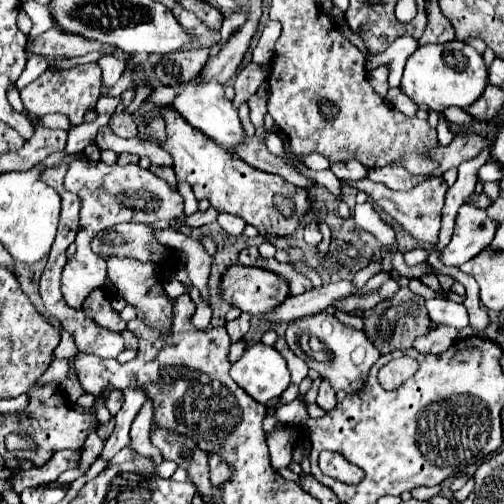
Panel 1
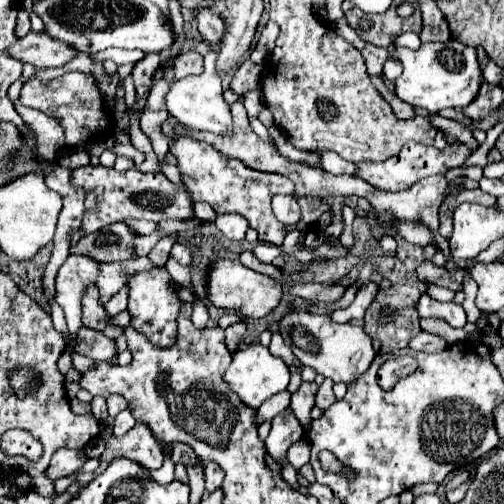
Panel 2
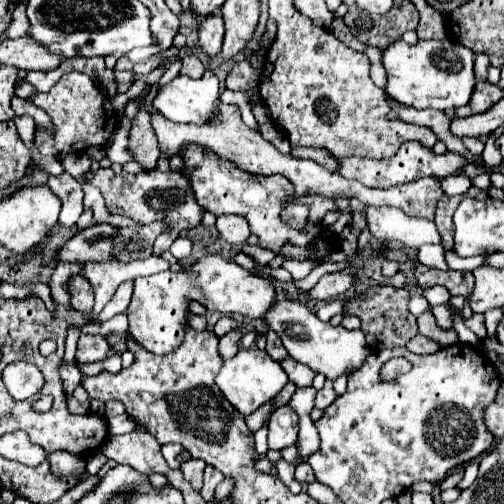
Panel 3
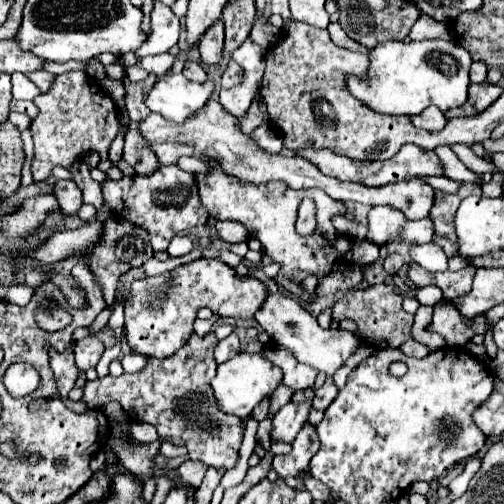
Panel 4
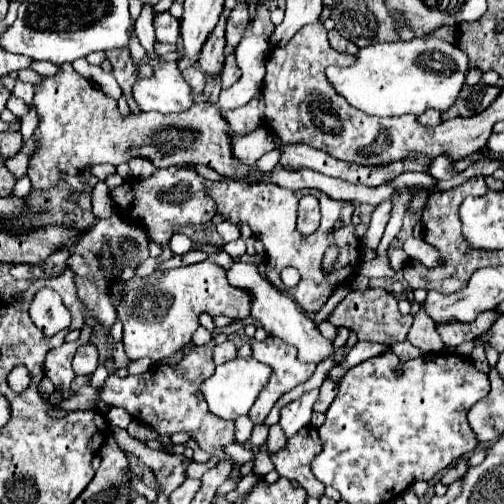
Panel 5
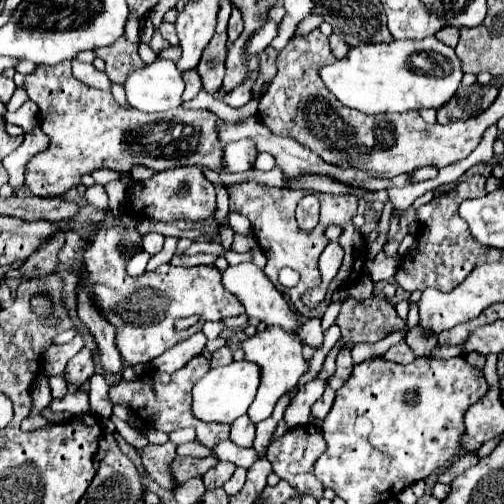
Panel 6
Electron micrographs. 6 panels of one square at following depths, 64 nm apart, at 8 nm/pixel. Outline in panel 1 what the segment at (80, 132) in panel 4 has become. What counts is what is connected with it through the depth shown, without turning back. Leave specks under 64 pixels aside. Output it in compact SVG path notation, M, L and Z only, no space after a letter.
M82 64L74 66L70 70L48 70L42 76L38 76L34 82L30 82L26 88L20 90L20 98L26 110L44 116L50 112L60 112L68 116L72 126L78 126L84 122L84 116L88 110L96 108L96 102L100 98L100 86L102 86L102 70L98 64Z

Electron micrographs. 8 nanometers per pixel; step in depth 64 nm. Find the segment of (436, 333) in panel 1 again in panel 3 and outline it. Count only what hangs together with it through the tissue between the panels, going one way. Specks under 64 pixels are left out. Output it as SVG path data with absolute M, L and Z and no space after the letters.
M414 336L408 344L406 344L406 348L410 350L410 352L414 352L414 354L432 354L432 352L438 352L440 350L440 346L434 342L434 340L430 340L430 338L424 338L424 336Z

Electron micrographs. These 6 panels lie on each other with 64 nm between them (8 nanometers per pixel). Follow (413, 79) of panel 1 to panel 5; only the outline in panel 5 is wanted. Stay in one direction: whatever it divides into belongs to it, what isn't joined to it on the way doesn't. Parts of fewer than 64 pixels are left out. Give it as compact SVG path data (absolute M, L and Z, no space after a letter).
M416 38L408 42L374 42L356 52L356 62L350 66L328 66L326 76L328 82L334 86L334 90L348 100L354 108L372 114L372 116L400 116L400 114L416 114L420 116L424 110L448 110L456 96L460 94L464 86L464 78L468 72L468 56L450 42L438 40L438 38Z

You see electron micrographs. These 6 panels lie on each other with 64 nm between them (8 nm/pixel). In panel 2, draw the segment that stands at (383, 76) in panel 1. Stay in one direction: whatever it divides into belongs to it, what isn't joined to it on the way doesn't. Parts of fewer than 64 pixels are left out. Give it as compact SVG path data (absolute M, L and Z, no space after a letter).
M372 78L372 82L374 82L374 86L378 86L378 90L380 90L380 94L384 96L384 100L392 106L393 112L396 112L396 118L402 118L402 120L408 120L408 118L412 118L412 116L416 116L414 113L412 106L406 102L403 102L394 92L390 92L378 78Z

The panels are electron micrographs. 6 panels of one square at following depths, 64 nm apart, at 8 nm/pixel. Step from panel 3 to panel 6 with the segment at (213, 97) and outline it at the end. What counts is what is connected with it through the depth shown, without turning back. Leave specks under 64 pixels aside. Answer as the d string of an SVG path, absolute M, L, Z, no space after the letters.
M154 60L152 64L146 64L140 70L132 70L124 82L124 90L126 90L126 102L132 108L140 112L162 112L180 108L184 80L180 78L180 72L172 60Z

